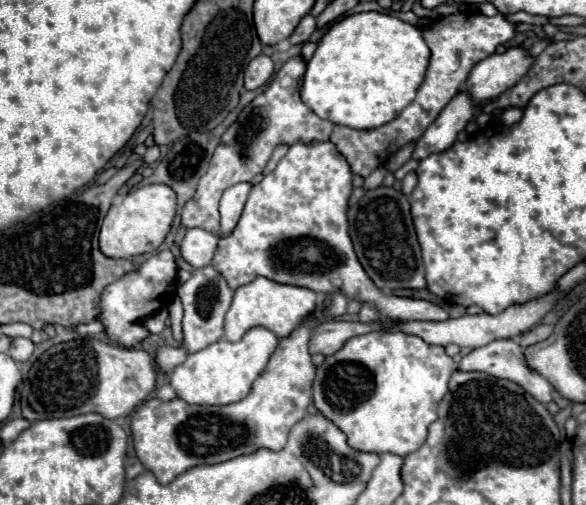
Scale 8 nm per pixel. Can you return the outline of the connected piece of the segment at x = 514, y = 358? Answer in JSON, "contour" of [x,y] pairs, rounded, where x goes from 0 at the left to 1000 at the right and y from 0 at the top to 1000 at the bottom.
{"contour":[[[843,673],[843,677],[829,681],[829,685],[809,689],[802,701],[795,701],[785,713],[782,733],[816,733],[816,737],[829,737],[829,741],[846,745],[846,749],[874,752],[874,756],[887,760],[901,780],[915,784],[915,792],[922,792],[925,800],[935,800],[942,792],[942,760],[928,745],[922,745],[915,733],[898,725],[898,709],[894,709],[891,685],[881,681],[877,673]]]}

